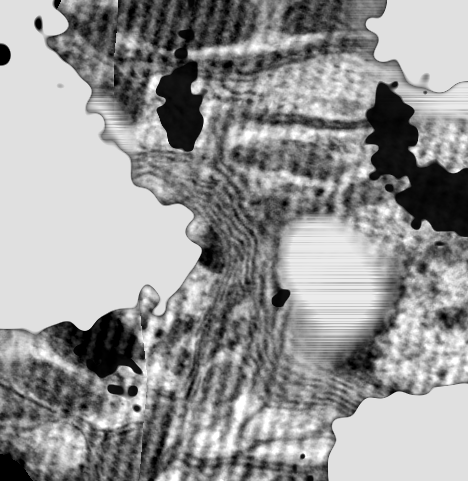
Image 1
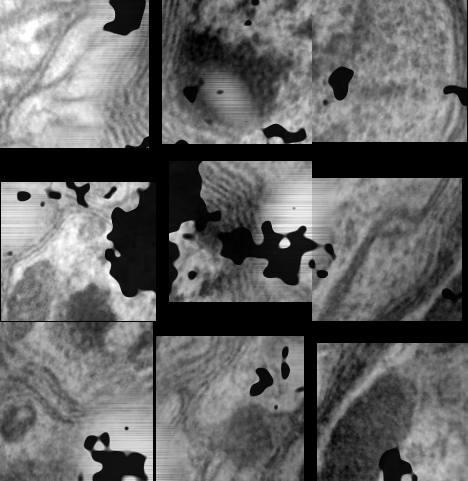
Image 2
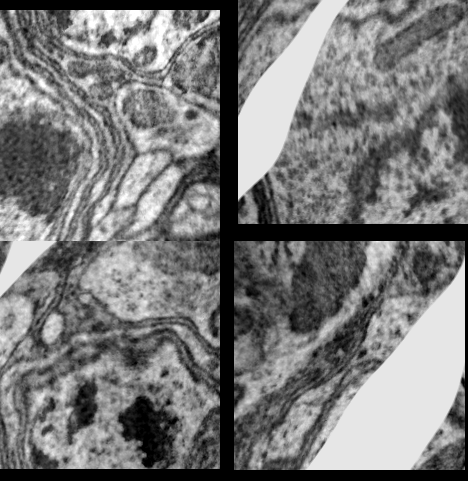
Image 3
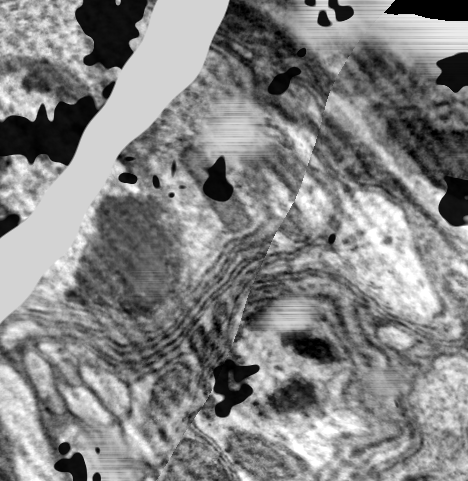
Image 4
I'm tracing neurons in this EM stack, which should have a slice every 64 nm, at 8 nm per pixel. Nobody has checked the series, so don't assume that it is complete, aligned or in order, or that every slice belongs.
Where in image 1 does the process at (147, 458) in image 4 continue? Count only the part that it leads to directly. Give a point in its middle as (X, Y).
(225, 401)

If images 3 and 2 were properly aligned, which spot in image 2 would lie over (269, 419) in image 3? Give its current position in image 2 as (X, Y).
(403, 288)

